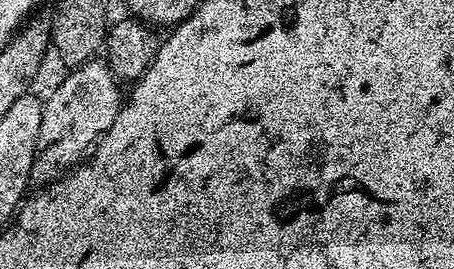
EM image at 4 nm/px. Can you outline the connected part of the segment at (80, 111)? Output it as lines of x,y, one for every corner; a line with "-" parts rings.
92,60
74,67
63,78
63,83
43,102
41,132
37,136
35,159
31,169
32,183
58,182
64,174
75,169
88,157
89,151
104,132
117,120
121,105
121,83
103,60

